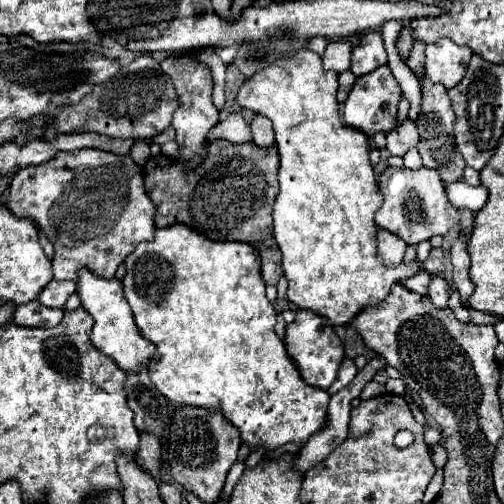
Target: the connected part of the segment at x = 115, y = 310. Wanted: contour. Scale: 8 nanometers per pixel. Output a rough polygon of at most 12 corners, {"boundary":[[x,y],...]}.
{"boundary":[[80,271],[94,347],[138,373],[156,345],[136,329],[118,279]]}

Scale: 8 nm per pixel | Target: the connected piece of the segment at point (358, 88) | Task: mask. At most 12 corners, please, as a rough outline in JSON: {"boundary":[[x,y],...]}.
{"boundary":[[390,67],[356,79],[344,123],[372,137],[390,133],[402,91]]}

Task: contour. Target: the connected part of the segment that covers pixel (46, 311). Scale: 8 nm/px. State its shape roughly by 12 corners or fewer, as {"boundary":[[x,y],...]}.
{"boundary":[[40,301],[16,305],[12,321],[22,327],[54,327],[62,309]]}

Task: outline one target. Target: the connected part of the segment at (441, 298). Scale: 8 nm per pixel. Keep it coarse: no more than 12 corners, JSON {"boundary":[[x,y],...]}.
{"boundary":[[432,275],[428,297],[436,307],[448,305],[448,283]]}

